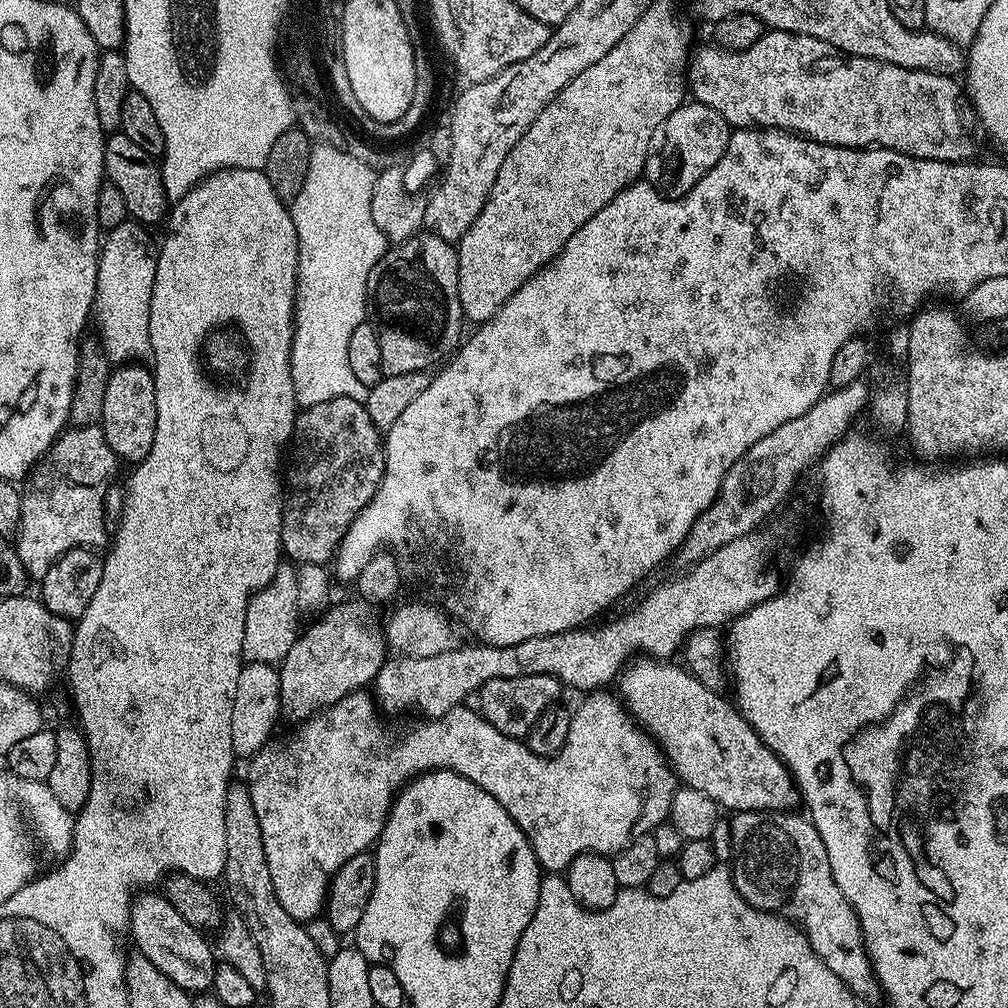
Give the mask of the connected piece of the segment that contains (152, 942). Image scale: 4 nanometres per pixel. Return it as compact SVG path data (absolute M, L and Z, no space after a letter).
M148 890L137 895L132 902L130 933L140 947L137 948L139 955L154 962L154 966L158 966L158 970L162 970L162 974L166 974L166 978L170 978L170 982L178 985L183 992L207 993L218 967L218 956L209 937L207 940L204 937L207 935L201 929L190 926L190 922L186 922L186 918L182 918L182 914L170 906L163 894L156 893L155 896L152 892L155 891Z

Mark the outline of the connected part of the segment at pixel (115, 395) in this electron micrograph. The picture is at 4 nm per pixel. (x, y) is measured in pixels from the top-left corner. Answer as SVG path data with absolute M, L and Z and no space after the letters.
M126 362L109 373L99 422L107 445L118 458L125 459L129 464L144 460L153 446L154 430L157 429L155 377L145 365L140 365L138 362Z

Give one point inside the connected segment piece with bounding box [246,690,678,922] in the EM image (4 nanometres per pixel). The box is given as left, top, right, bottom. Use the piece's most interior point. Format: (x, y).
(323, 792)

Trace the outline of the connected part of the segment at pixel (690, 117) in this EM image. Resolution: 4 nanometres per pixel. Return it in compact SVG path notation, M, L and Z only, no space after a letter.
M695 100L681 104L655 127L647 147L643 179L672 199L685 196L722 158L729 135L728 122L714 108Z

